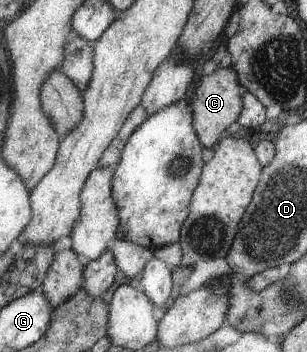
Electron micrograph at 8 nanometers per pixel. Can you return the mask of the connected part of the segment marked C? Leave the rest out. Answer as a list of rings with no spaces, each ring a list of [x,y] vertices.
[[[231,67],[217,68],[209,75],[202,76],[199,86],[193,95],[192,106],[197,134],[201,138],[201,144],[206,149],[214,149],[221,139],[221,133],[233,124],[241,114],[241,94],[239,94],[239,81],[235,69]]]

